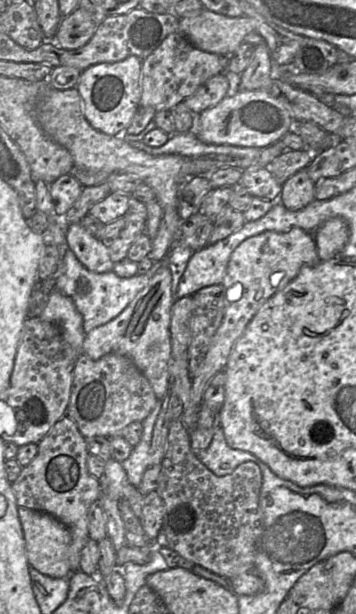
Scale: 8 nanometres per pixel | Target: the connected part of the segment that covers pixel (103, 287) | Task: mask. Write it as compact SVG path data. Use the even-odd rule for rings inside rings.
M66 250L62 262L61 256L57 271L51 276L55 279L55 291L69 297L83 317L83 329L87 334L94 328L106 324L117 317L130 302L145 288L161 267L161 262L155 261L149 271L130 278L122 278L114 271L95 273L84 267L72 251Z

